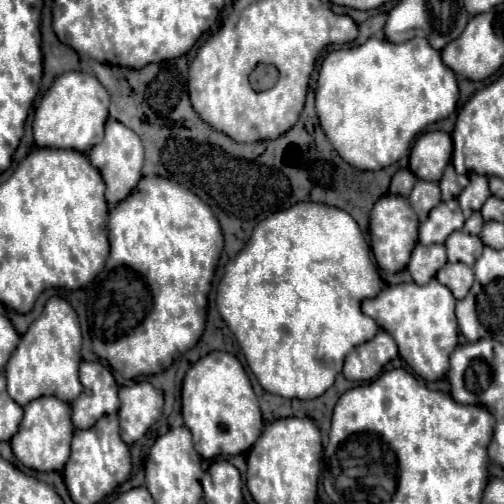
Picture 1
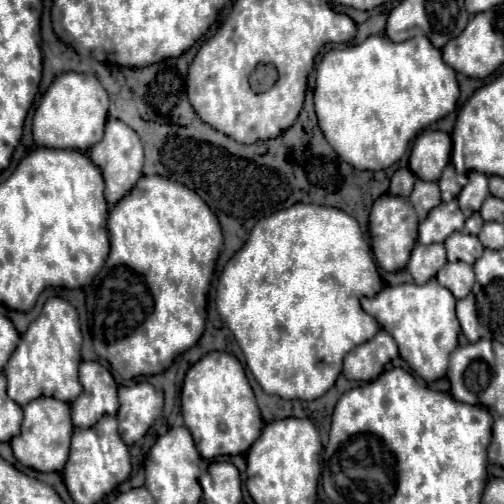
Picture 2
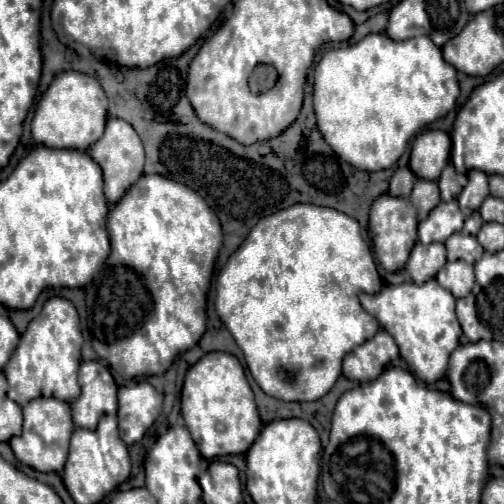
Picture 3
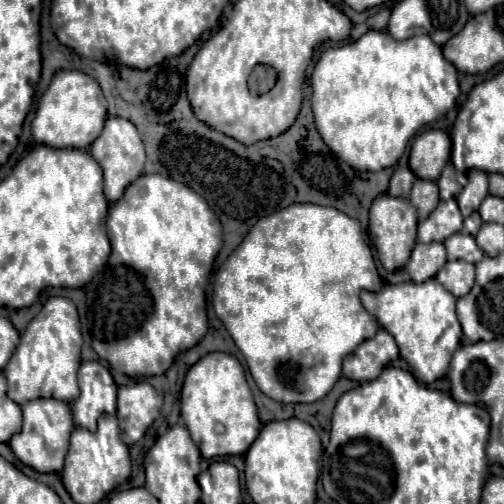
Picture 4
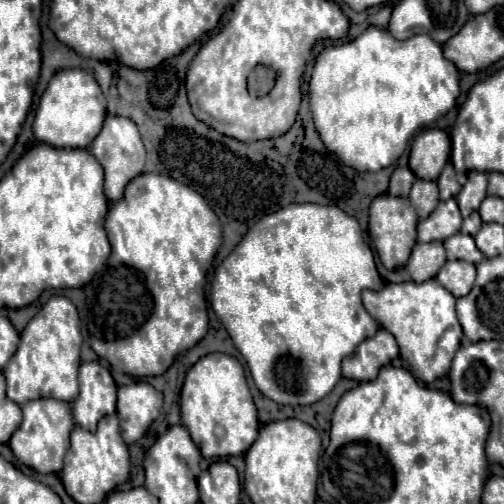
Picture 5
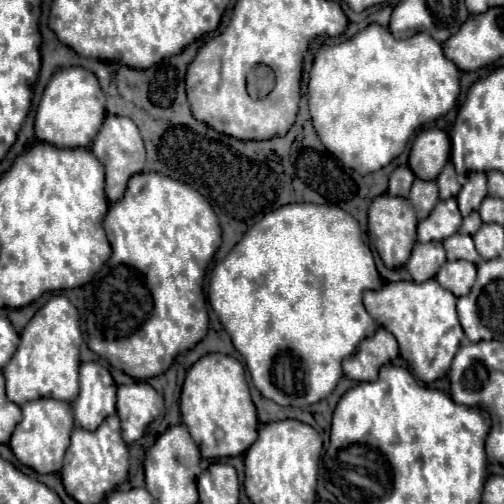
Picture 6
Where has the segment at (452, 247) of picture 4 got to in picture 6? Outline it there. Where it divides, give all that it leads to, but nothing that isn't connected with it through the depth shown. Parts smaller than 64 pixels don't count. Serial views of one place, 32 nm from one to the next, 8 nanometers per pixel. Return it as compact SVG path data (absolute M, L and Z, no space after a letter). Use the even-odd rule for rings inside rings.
M452 234L450 238L446 238L444 242L444 248L446 248L446 254L448 254L448 260L468 260L468 262L478 262L480 256L478 252L474 250L474 242L472 242L472 236L468 234Z

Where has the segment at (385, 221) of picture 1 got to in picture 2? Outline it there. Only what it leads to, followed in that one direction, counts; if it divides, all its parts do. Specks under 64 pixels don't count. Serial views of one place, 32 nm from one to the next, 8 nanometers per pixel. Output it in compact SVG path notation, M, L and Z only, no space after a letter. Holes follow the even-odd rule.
M380 196L370 210L370 238L372 238L372 250L378 260L378 264L386 272L402 270L410 258L412 246L418 236L418 220L414 214L414 208L406 202L402 196Z

